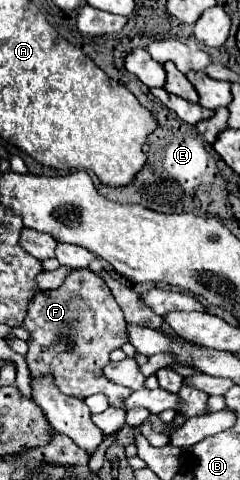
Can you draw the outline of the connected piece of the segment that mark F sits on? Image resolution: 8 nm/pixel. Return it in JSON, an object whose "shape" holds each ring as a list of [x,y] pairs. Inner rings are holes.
{"shape":[[[89,267],[71,269],[61,287],[39,291],[37,297],[29,301],[27,317],[21,327],[29,333],[25,361],[31,375],[53,377],[61,393],[77,399],[103,393],[109,397],[111,407],[125,409],[125,399],[131,391],[107,381],[103,367],[109,363],[109,353],[129,341],[127,323],[109,287],[95,271]]]}

